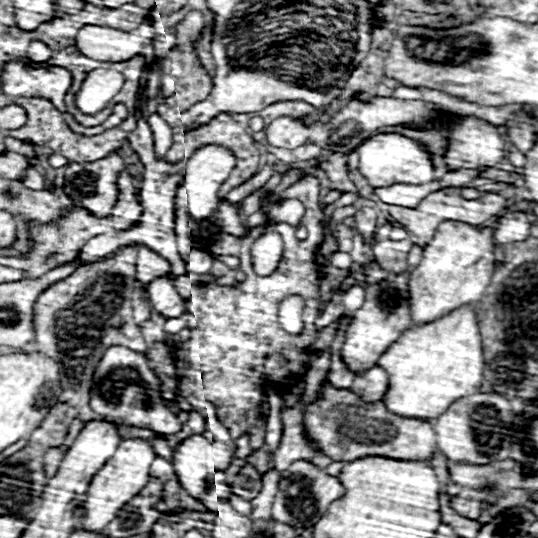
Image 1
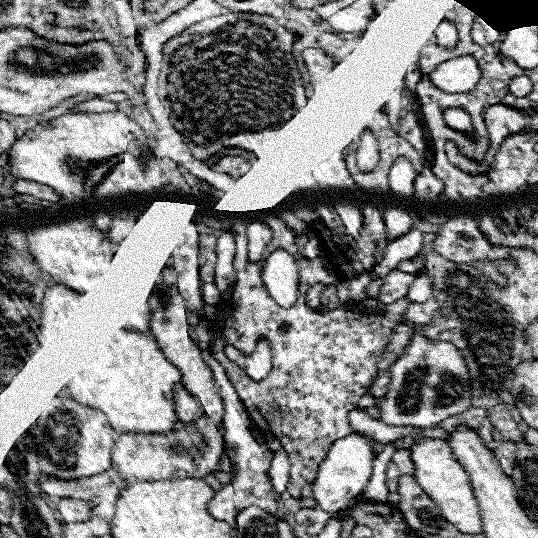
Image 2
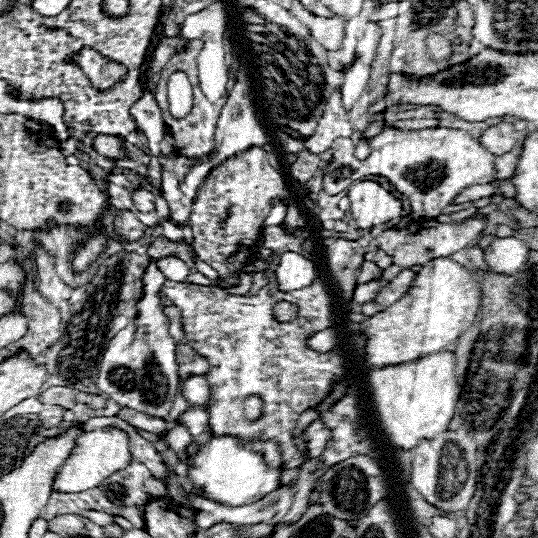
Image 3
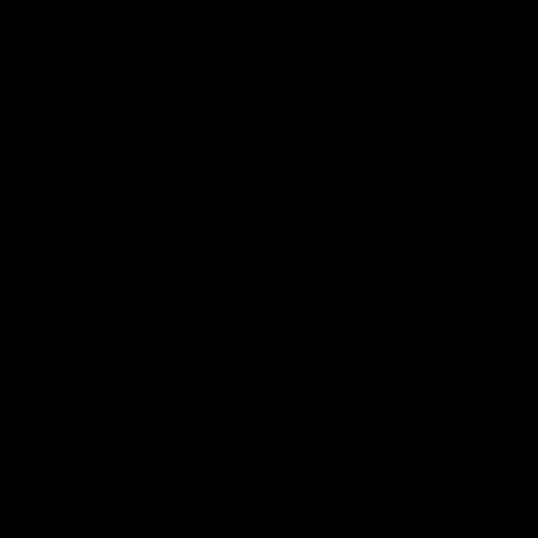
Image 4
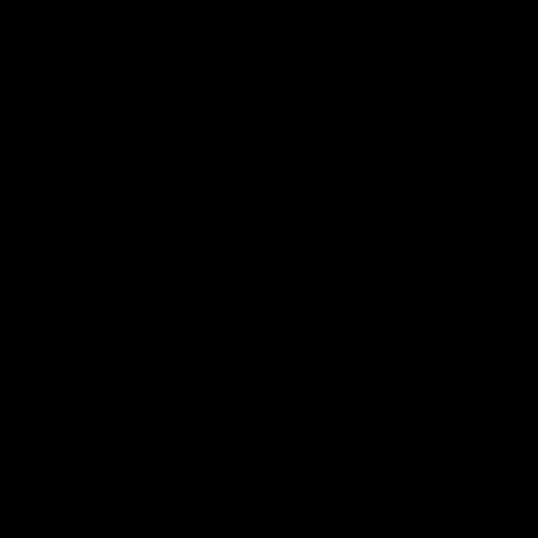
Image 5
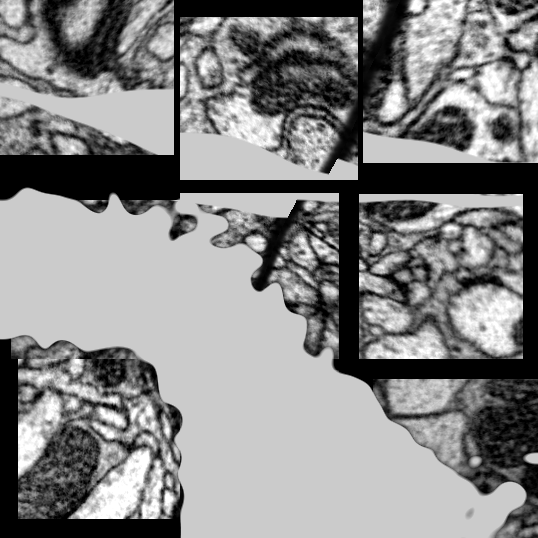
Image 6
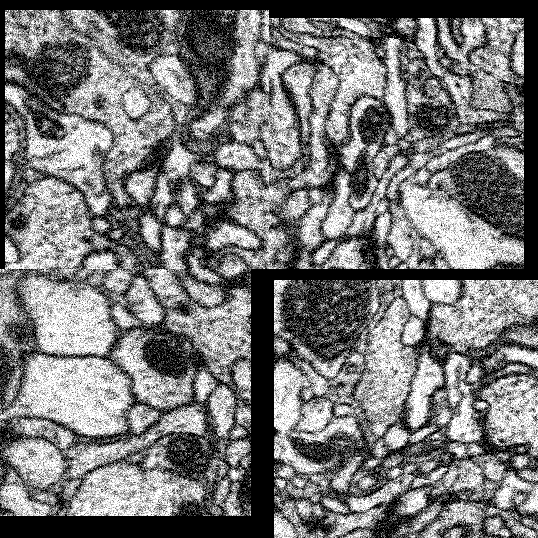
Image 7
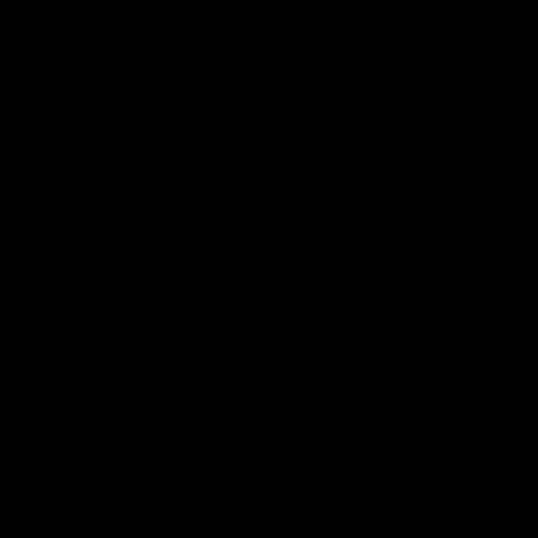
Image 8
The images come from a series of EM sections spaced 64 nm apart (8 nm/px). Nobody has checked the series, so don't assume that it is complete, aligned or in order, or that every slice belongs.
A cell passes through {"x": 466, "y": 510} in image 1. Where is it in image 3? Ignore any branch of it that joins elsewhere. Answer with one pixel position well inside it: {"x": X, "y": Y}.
{"x": 442, "y": 529}

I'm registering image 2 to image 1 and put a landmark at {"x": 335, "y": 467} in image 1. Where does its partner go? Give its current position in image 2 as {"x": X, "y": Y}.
{"x": 218, "y": 484}

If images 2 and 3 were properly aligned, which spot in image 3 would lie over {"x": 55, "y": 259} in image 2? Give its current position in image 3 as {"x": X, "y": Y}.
{"x": 451, "y": 320}

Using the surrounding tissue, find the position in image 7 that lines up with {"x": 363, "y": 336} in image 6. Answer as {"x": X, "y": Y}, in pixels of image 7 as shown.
{"x": 104, "y": 282}

